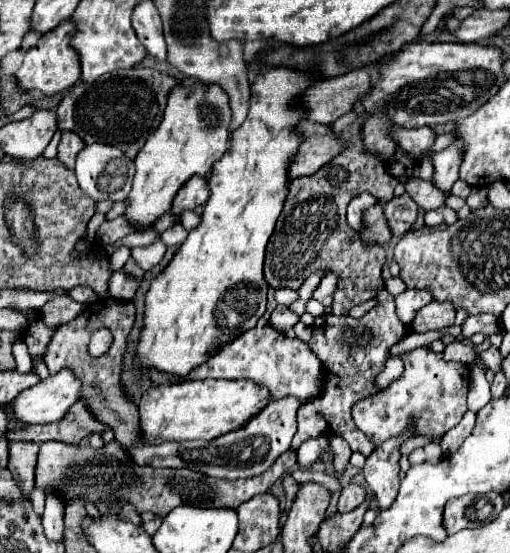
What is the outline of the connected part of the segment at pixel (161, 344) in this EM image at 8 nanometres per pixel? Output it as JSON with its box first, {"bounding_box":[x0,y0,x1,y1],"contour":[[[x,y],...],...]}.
{"bounding_box":[135,69,317,381],"contour":[[[269,69],[251,85],[251,107],[243,125],[233,133],[233,141],[223,159],[213,165],[211,195],[205,203],[201,223],[189,233],[185,243],[175,253],[173,261],[159,273],[147,291],[143,325],[135,351],[135,363],[143,373],[159,371],[185,381],[187,375],[221,349],[225,343],[235,341],[241,333],[253,329],[265,313],[267,283],[263,277],[263,257],[267,241],[275,229],[287,197],[287,165],[299,149],[299,135],[293,127],[303,119],[303,111],[295,105],[295,97],[317,81],[315,75],[299,73],[293,69]]]}

